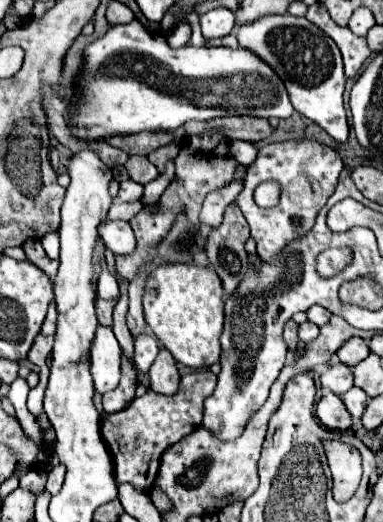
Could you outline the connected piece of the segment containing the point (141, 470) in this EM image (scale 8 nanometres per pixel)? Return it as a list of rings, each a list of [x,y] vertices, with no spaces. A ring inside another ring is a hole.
[[[209,369],[193,371],[181,377],[179,393],[167,397],[149,389],[143,397],[133,399],[127,409],[113,415],[107,415],[101,409],[101,395],[95,395],[93,401],[101,413],[101,435],[115,461],[115,479],[119,483],[131,483],[141,491],[149,491],[157,479],[161,453],[199,427],[203,419],[203,399],[213,393],[215,383],[217,377]]]

